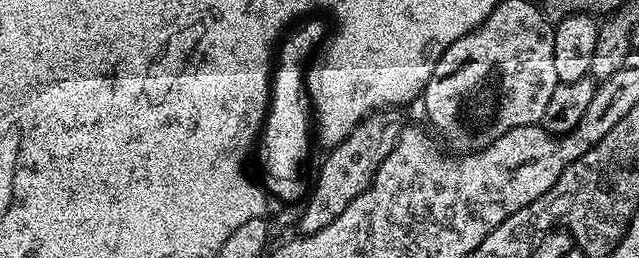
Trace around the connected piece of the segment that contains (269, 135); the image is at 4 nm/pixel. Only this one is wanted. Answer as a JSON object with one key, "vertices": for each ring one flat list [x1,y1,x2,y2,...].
{"vertices":[[306,17,297,24,302,26,294,25,284,35,275,54,275,65,271,70,269,113,265,115,265,124,255,146,255,162,257,158,258,164,261,165,260,181,264,189,276,201,278,198,281,202,300,203,311,189,310,179,305,179,305,173,309,170,309,134,311,138,315,115,313,104,309,100,307,74,304,69,301,71,301,65,304,64,305,57,320,44,321,37,322,42,326,37,325,26,317,18,320,17]]}

